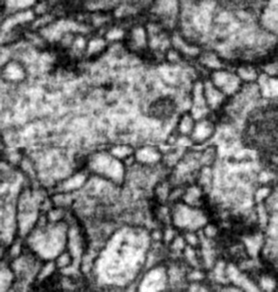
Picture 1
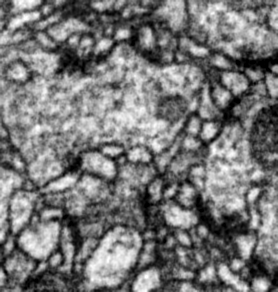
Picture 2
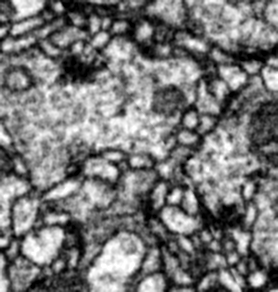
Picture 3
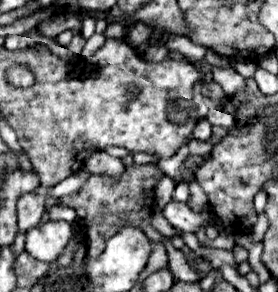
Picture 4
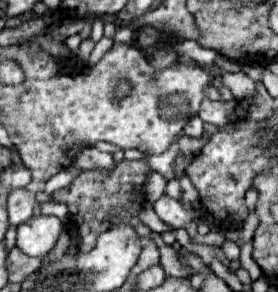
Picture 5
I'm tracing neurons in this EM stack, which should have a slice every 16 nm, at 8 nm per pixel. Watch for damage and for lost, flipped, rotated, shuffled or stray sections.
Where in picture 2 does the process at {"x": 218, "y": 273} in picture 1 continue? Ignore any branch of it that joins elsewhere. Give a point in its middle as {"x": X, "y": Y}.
{"x": 208, "y": 275}

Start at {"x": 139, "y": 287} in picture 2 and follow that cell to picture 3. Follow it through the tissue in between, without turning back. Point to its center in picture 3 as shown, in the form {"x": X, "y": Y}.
{"x": 152, "y": 287}

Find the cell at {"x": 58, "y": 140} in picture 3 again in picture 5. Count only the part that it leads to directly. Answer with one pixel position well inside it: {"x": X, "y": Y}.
{"x": 56, "y": 112}

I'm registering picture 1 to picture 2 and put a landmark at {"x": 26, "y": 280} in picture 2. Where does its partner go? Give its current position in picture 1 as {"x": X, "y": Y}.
{"x": 34, "y": 280}

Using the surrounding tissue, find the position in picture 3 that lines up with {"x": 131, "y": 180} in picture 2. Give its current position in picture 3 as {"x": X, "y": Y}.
{"x": 134, "y": 187}

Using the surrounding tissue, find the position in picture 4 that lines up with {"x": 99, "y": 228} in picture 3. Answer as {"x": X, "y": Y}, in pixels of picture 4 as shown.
{"x": 105, "y": 225}

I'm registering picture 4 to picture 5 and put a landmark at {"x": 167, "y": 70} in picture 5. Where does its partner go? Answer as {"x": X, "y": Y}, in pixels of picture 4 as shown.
{"x": 158, "y": 66}

